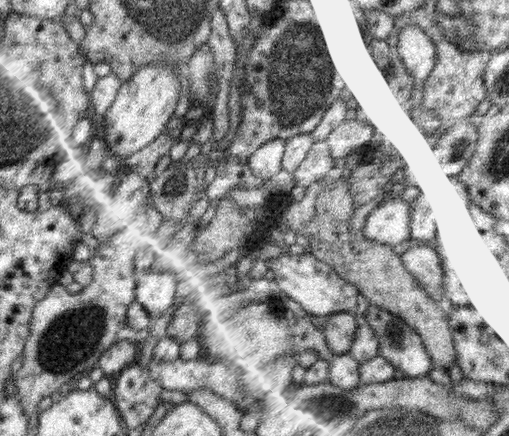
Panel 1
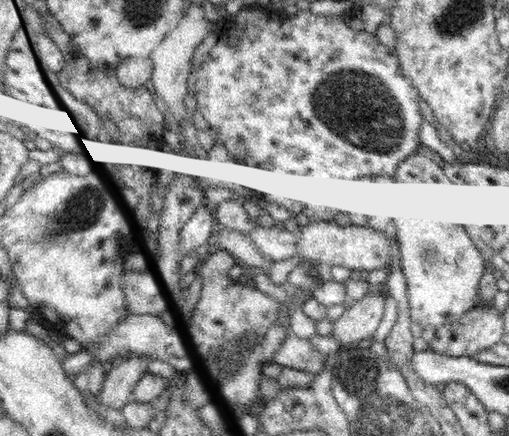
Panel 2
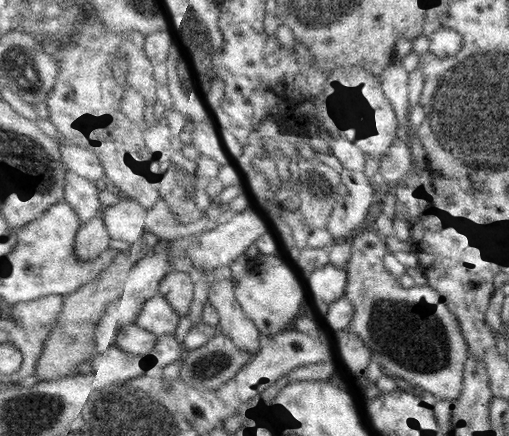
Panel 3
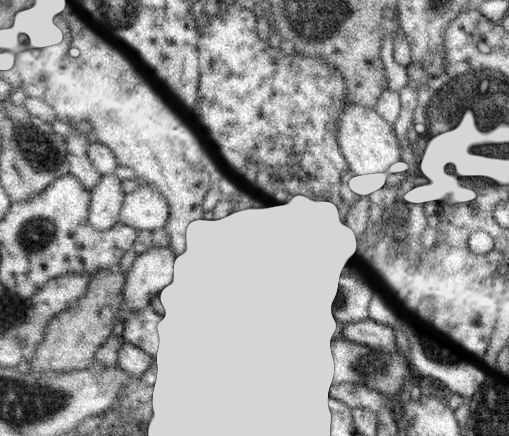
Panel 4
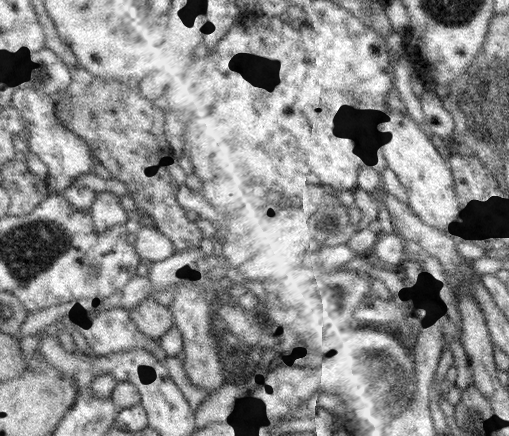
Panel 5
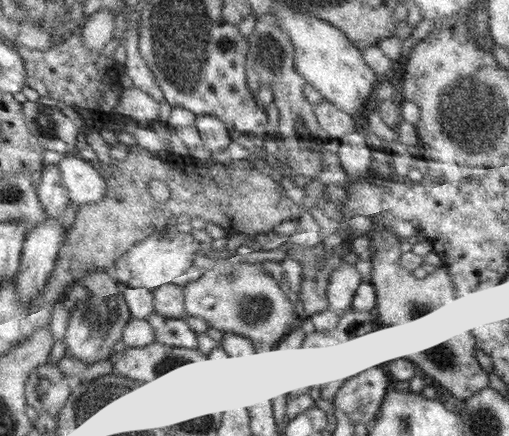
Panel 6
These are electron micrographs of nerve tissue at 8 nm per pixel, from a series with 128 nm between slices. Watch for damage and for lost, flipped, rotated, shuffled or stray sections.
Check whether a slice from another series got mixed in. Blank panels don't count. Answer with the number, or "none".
none

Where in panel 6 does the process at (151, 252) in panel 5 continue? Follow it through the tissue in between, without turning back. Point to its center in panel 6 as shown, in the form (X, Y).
(87, 184)

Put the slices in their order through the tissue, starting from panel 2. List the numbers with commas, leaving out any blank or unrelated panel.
2, 5, 4, 3, 1, 6

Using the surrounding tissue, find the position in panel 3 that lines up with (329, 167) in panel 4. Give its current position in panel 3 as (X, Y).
(334, 152)

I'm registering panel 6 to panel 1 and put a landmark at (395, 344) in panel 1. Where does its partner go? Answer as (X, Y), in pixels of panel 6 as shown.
(110, 310)

